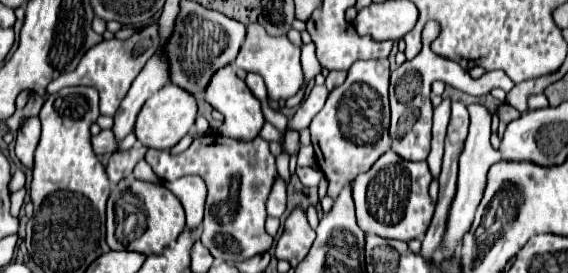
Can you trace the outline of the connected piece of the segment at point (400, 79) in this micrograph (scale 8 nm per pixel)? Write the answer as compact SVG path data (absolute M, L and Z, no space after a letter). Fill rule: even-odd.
M424 47L412 61L404 61L390 77L390 129L392 135L392 151L408 161L424 161L430 153L430 127L432 127L432 103L430 103L430 85L434 81L442 81L454 88L462 89L472 95L488 95L494 87L504 89L506 93L514 87L504 71L486 73L480 79L472 79L468 71L464 71L458 63L444 59ZM478 89L478 91L474 91Z

